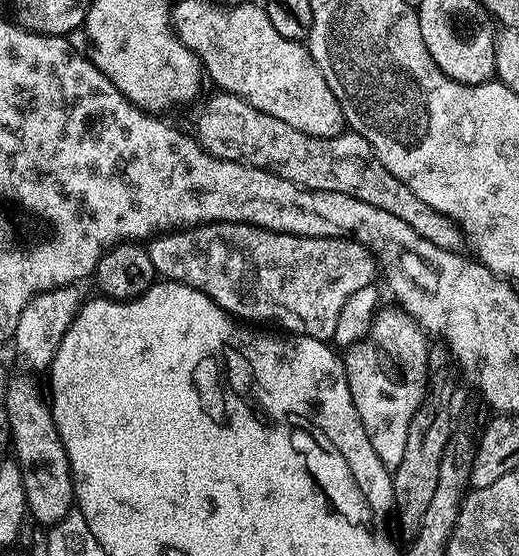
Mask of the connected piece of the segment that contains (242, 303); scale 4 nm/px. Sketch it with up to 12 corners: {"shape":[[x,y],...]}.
{"shape":[[232,221],[146,246],[236,319],[330,342],[376,255]]}

